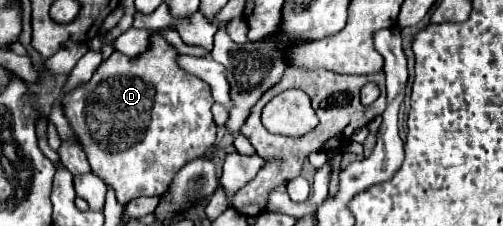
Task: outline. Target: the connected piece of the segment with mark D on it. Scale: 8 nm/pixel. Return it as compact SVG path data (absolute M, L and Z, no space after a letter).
M153 31L151 47L147 47L143 55L127 57L119 51L113 51L113 55L97 67L87 83L75 87L61 99L63 115L77 135L93 167L93 173L99 175L105 185L115 189L121 205L141 195L161 197L183 163L195 157L203 157L215 143L217 125L211 115L211 107L215 103L211 89L207 83L203 83L203 79L179 67L179 55L181 53L171 43L167 43L159 31Z

